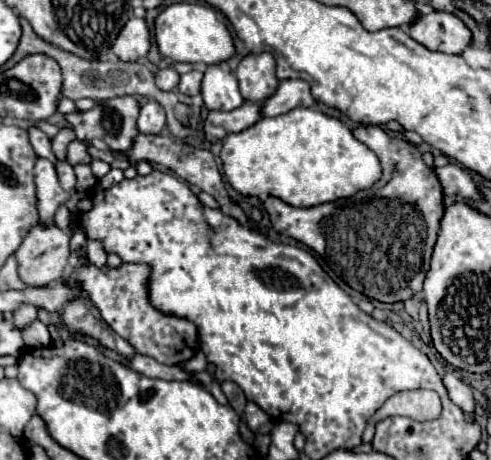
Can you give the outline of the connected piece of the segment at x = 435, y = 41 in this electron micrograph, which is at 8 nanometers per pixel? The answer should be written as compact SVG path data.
M441 11L419 15L409 27L409 35L427 49L449 55L461 55L473 43L471 29L453 13Z

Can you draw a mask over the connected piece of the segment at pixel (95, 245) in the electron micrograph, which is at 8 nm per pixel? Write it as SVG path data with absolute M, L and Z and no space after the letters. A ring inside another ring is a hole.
M87 241L87 257L95 265L107 265L107 253L105 253L101 241Z

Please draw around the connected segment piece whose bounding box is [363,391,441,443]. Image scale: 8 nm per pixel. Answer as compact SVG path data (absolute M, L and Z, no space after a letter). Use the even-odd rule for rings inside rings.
M401 391L387 399L387 403L369 421L363 443L369 443L375 435L375 425L391 415L407 415L415 421L431 421L441 413L441 399L433 391Z

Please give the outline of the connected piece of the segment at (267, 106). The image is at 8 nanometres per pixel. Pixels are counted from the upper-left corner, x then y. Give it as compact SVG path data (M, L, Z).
M301 79L281 81L277 91L263 103L265 117L277 117L281 113L289 113L295 107L315 107L315 97L311 95L309 83Z

